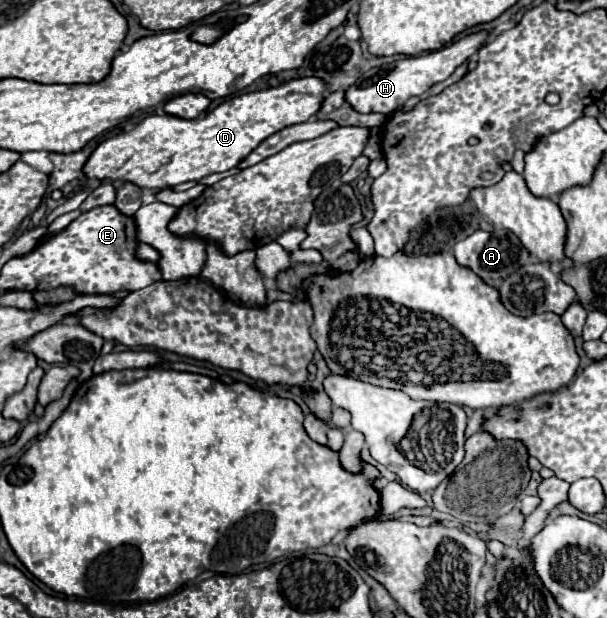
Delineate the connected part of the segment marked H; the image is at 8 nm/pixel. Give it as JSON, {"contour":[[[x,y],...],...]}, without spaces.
{"contour":[[[476,32],[470,34],[458,42],[452,42],[436,52],[428,52],[424,56],[412,56],[412,58],[402,58],[390,64],[384,64],[382,68],[372,68],[366,72],[366,78],[358,84],[352,84],[346,90],[346,102],[362,114],[368,112],[380,112],[384,116],[392,114],[394,110],[398,110],[400,106],[404,106],[404,102],[412,96],[422,96],[432,84],[446,80],[460,64],[466,62],[466,58],[470,58],[472,54],[478,52],[478,48],[486,42],[488,32]]]}

